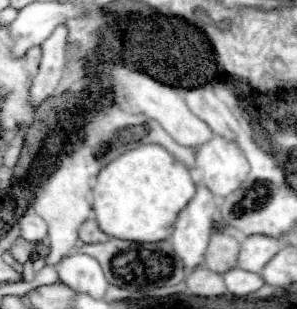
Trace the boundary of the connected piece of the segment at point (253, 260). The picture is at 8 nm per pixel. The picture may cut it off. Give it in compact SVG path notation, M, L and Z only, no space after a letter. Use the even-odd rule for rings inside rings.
M232 233L232 236L229 237L235 237L239 241L239 246L241 246L239 267L245 269L245 271L251 271L251 273L261 273L263 267L281 249L279 241L275 241L271 237L265 237L265 235L251 235L251 237L247 235L245 237L245 235Z

